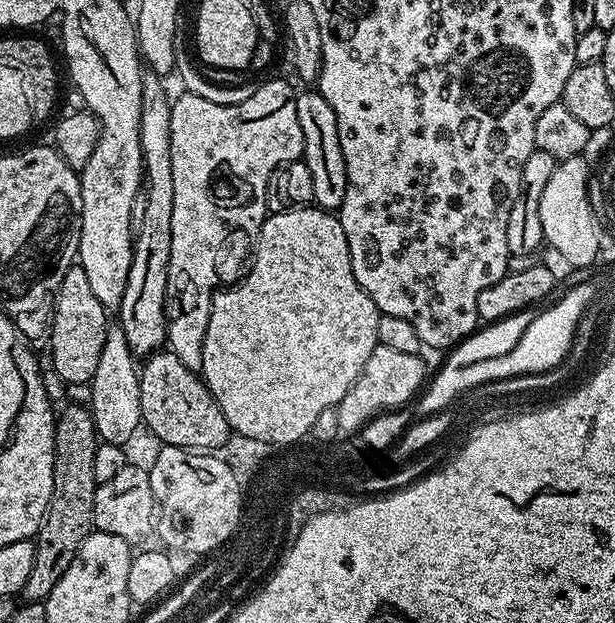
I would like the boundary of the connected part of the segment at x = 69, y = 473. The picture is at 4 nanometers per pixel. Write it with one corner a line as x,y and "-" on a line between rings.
83,405
69,406
55,418
55,456
53,457
53,487
51,500
35,535
35,565
31,576
23,584
19,598
21,602
45,602
51,588
63,580
63,572
71,568
79,544
92,534
93,513
95,512
95,492
99,483
95,480
95,448
99,444
96,426
90,411

